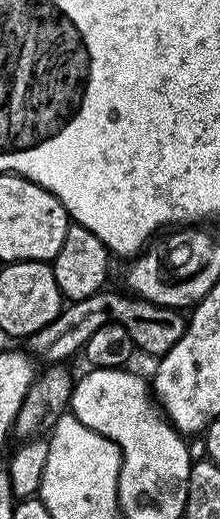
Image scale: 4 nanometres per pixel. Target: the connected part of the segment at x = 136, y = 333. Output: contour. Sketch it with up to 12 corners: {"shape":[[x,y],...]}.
{"shape":[[112,289],[68,302],[26,336],[40,364],[63,365],[101,325],[129,329],[136,348],[161,357],[185,319]]}

